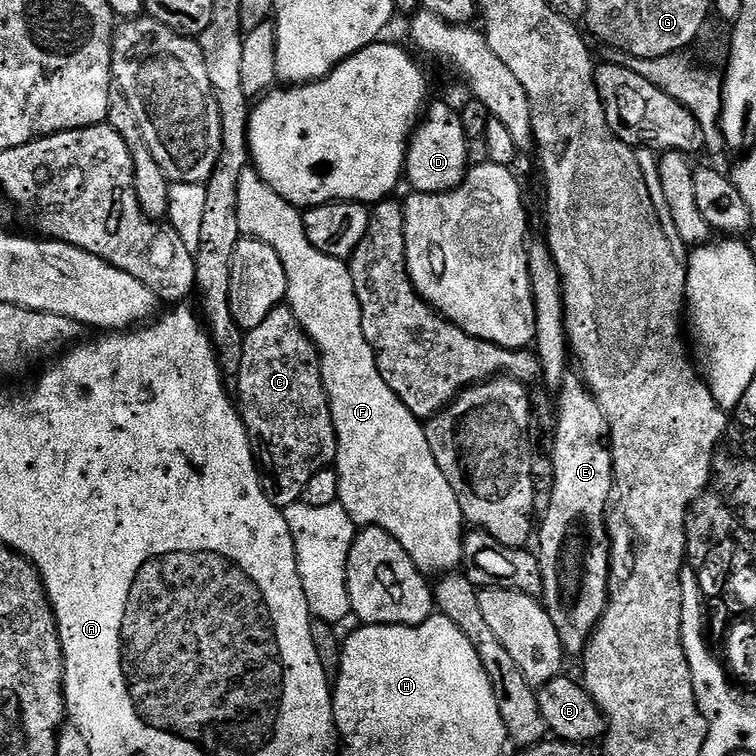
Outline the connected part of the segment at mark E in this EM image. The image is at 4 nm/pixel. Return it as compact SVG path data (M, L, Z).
M579 375L564 377L558 389L556 404L556 437L552 447L552 497L550 506L542 514L538 524L540 548L538 555L542 566L542 603L558 630L565 653L569 657L579 657L588 645L592 632L598 626L608 605L608 579L610 578L610 558L612 542L610 539L610 515L608 503L614 496L614 469L612 467L612 446L608 434L608 423L602 406L592 397L591 390Z

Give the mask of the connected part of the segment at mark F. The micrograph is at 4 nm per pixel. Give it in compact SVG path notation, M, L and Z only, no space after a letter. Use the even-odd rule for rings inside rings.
M252 166L245 170L238 184L238 226L240 227L241 237L266 242L266 246L270 246L276 251L278 258L282 258L282 266L286 270L286 282L288 283L286 306L292 311L294 318L298 318L298 322L306 330L308 337L315 342L316 349L320 351L320 373L322 374L324 389L328 395L328 405L332 411L332 421L336 431L334 467L340 479L338 482L338 494L340 495L338 503L344 507L346 514L350 514L352 521L360 528L381 528L394 538L398 538L402 550L406 550L406 554L410 554L414 566L418 566L421 572L425 574L431 574L431 572L436 572L435 574L455 573L464 563L466 521L460 509L460 503L454 494L454 490L450 490L450 482L446 482L446 474L442 474L442 470L438 470L438 462L434 462L430 442L424 433L424 424L414 414L410 414L410 410L406 410L402 398L398 398L398 394L394 394L394 390L390 390L390 386L386 386L386 378L382 378L382 374L378 370L376 355L370 346L370 342L366 342L366 334L362 330L362 310L358 306L358 294L354 292L354 278L352 277L351 267L345 261L330 258L326 254L322 254L322 250L314 250L314 246L310 246L310 238L306 238L301 209L295 208L290 202L286 202L286 198L282 198L282 194L274 194L272 187L256 173L255 167Z

